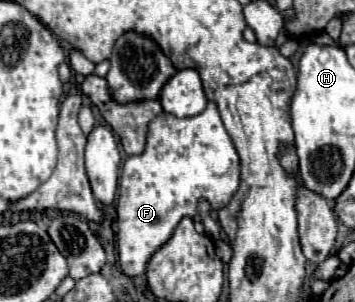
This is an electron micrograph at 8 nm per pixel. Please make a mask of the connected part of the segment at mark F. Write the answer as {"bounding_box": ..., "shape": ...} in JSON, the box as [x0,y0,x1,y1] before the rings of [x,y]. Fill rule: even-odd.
{"bounding_box":[117,102,239,278],"shape":[[[209,102],[201,114],[187,120],[171,120],[171,114],[159,114],[149,124],[145,152],[123,162],[117,202],[121,270],[131,278],[145,274],[151,254],[171,238],[181,218],[197,214],[199,198],[207,198],[215,210],[223,208],[239,186],[239,166],[237,150],[215,102]]]}

